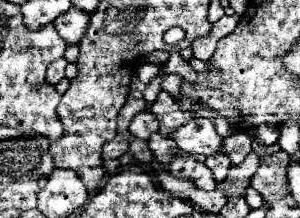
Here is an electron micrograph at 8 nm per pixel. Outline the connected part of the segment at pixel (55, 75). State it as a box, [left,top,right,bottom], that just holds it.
[47,57,67,85]

